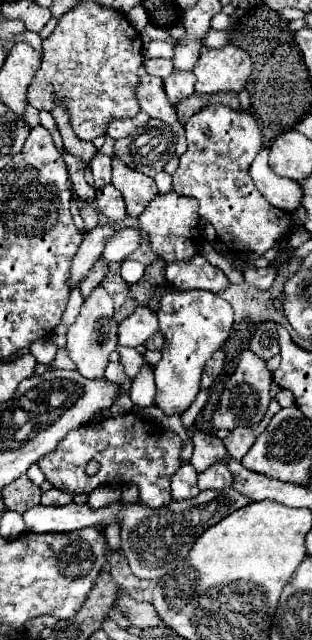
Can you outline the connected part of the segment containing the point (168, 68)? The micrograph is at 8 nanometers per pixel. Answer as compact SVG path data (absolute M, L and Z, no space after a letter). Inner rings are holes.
M150 58L144 62L144 70L160 78L166 78L172 72L172 68L174 68L172 60L166 60L166 58Z

